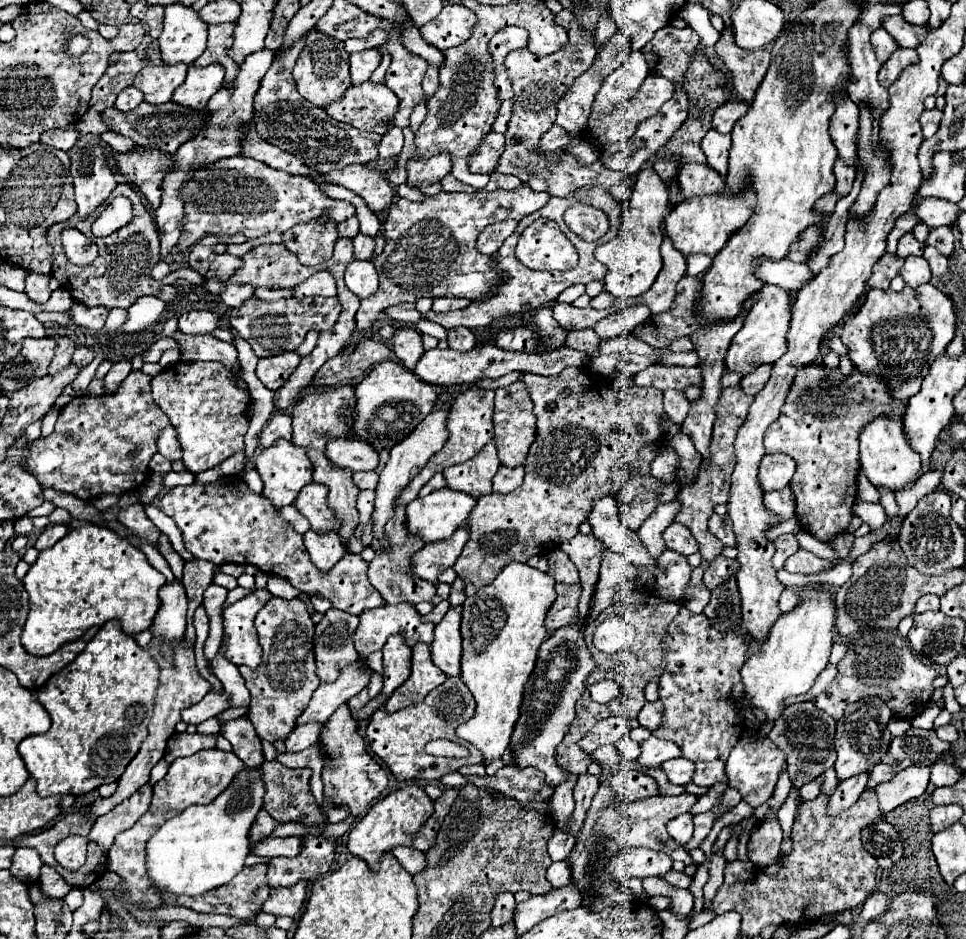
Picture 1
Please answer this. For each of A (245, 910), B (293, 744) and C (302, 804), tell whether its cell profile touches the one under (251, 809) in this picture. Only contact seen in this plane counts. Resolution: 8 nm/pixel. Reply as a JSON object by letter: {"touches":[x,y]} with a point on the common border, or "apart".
{"A":{"touches":[229,881]},"B":"apart","C":{"touches":[262,786]}}

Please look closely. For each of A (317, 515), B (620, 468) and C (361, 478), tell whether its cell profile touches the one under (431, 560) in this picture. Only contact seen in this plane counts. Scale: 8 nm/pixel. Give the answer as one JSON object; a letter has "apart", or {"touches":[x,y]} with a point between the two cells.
{"A":"apart","B":{"touches":[465,544]},"C":"apart"}

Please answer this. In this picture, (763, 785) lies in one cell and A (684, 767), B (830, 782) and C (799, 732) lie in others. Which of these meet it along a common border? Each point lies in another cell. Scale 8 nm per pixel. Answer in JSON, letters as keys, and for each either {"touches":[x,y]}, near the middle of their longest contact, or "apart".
{"A":"apart","B":"apart","C":{"touches":[780,749]}}

